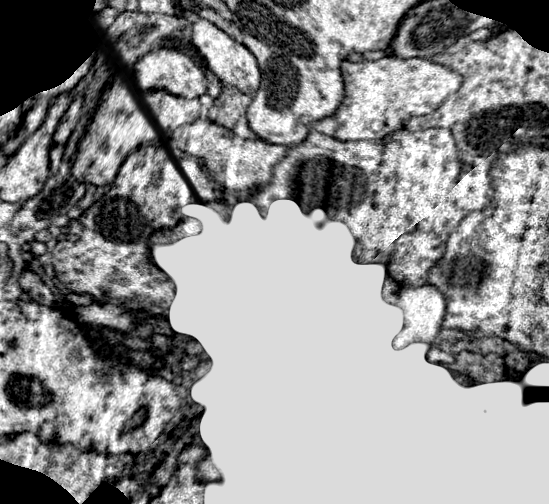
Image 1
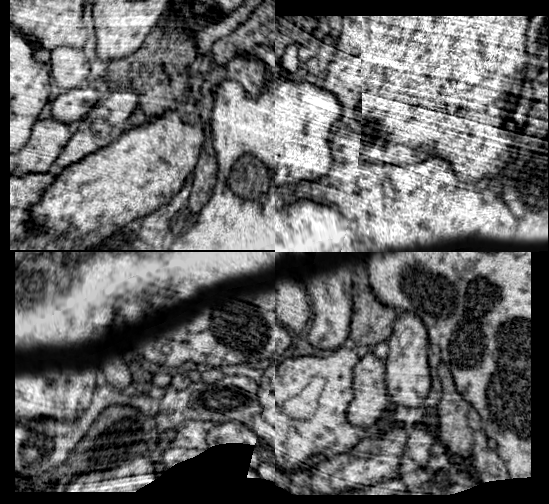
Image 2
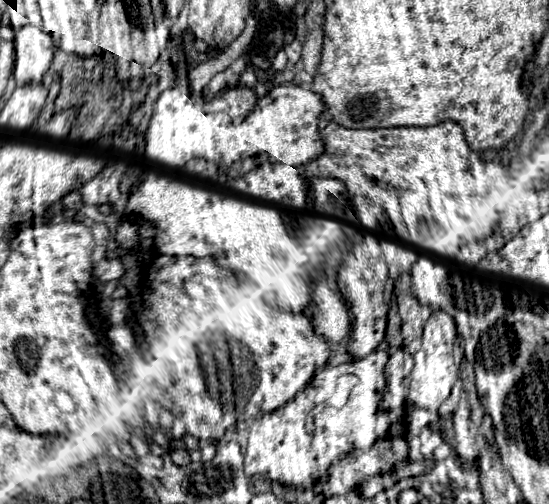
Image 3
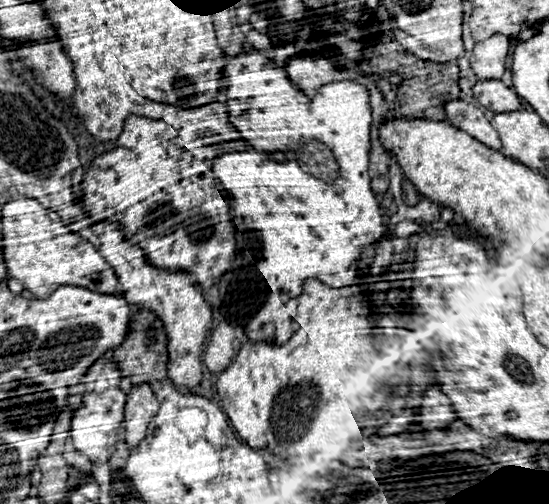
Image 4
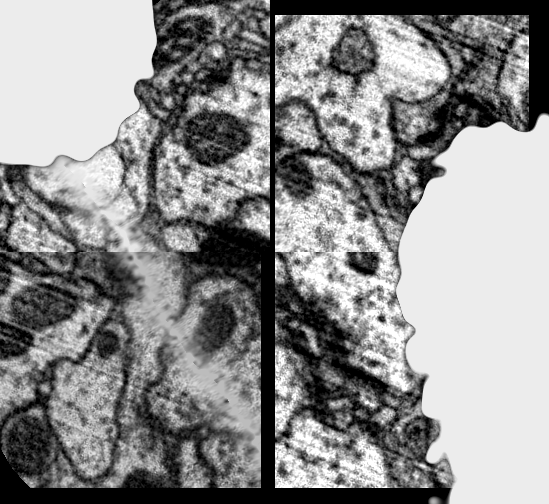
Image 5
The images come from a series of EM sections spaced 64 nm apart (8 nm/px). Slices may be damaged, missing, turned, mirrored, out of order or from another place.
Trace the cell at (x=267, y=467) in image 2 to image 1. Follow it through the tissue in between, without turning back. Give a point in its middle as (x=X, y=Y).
(x=71, y=118)

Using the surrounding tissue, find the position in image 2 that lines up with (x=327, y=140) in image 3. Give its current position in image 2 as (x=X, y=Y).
(x=330, y=150)

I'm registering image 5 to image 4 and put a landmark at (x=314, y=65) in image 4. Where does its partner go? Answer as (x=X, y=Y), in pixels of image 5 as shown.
(x=421, y=122)

